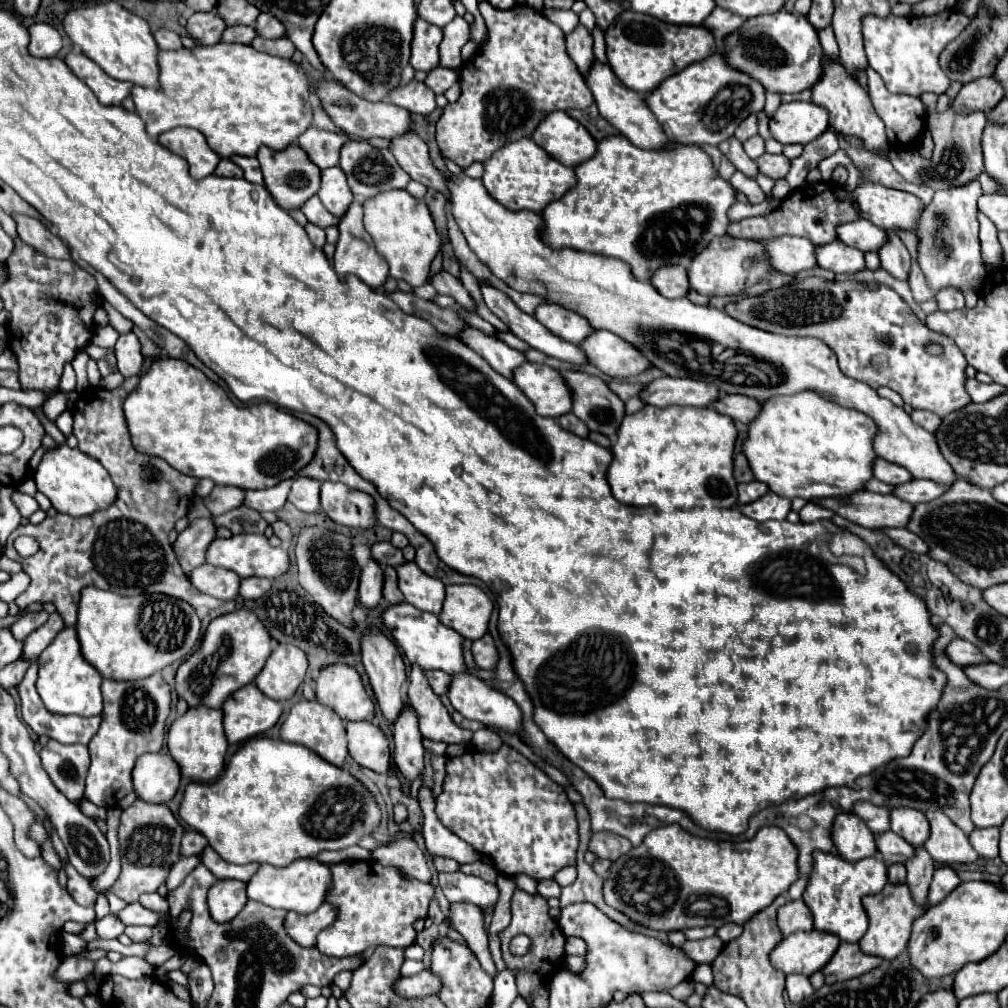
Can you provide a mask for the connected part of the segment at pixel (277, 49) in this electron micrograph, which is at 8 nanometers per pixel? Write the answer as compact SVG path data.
M256 37L252 41L252 47L258 51L264 51L264 53L270 53L270 55L278 55L278 57L294 57L294 53L296 53L296 47L294 47L294 43L290 43L288 37L282 37L282 39Z

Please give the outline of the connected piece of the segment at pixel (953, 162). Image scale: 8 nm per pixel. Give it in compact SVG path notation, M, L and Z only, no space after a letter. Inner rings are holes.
M950 101L946 111L942 113L934 111L932 119L928 119L928 131L934 137L934 153L930 161L922 159L918 153L912 153L912 149L892 149L888 159L904 179L912 183L926 183L934 191L952 185L964 185L970 179L976 179L984 167L980 149L980 135L984 125L986 125L986 113L970 111L970 115L958 115L958 111L954 111L954 105Z

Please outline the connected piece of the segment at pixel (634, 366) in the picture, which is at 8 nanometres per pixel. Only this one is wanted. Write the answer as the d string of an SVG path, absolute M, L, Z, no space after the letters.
M594 331L590 335L590 339L586 339L584 343L580 343L580 347L586 351L586 357L592 365L596 365L600 371L604 371L610 377L632 377L632 375L640 375L646 369L650 369L650 361L646 359L646 355L642 355L632 343L626 343L622 337L614 335L612 331Z

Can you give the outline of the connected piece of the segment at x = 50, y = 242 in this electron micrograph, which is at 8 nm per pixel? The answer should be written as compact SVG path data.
M16 215L14 221L18 225L20 239L24 243L28 243L30 247L34 247L36 251L50 255L50 259L72 259L70 249L62 243L62 239L58 239L54 233L50 233L48 227L40 219Z

